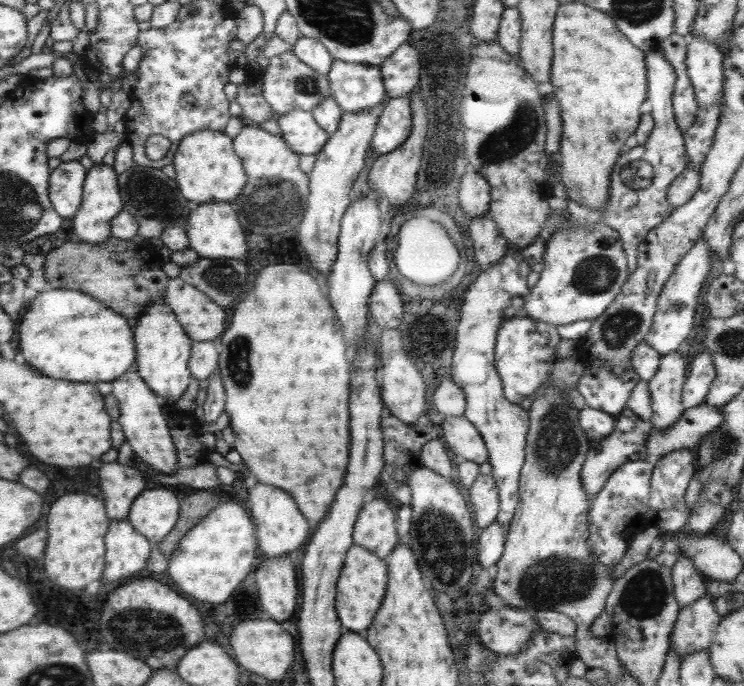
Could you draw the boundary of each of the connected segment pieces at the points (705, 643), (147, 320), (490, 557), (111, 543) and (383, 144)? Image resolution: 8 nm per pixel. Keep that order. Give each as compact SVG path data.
M705 592L696 600L691 606L682 607L677 617L678 621L675 623L675 628L671 633L670 644L671 648L679 653L681 658L685 658L692 652L699 652L710 647L713 641L713 635L718 629L718 624L721 622L721 614L716 611L715 597L710 592Z
M152 300L137 317L133 327L136 343L136 372L166 405L174 405L190 384L188 360L193 340L188 337L172 310L160 300Z
M498 521L480 530L477 536L477 562L485 569L492 568L502 556L506 544L506 527Z
M110 520L105 540L105 565L102 580L120 585L136 578L146 568L152 543L144 538L128 520Z
M390 98L379 115L371 148L380 155L400 147L410 136L413 128L413 113L410 99Z

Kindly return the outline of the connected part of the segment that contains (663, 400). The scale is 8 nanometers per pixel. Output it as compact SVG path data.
M680 352L661 355L658 370L648 381L654 429L672 427L685 411L681 395L688 366L688 359Z

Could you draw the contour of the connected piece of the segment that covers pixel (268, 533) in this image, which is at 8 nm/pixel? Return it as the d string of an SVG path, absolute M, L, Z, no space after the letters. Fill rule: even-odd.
M256 484L253 488L248 489L247 498L247 509L256 525L258 550L265 558L280 558L307 544L314 525L304 518L304 515L296 508L294 500L286 492L274 486Z

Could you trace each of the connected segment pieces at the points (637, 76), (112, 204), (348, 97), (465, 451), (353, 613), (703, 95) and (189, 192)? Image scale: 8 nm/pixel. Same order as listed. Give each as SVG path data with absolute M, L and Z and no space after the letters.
M581 1L559 3L553 26L553 56L550 75L550 83L554 86L553 93L556 100L558 100L557 104L559 105L560 119L562 120L562 133L559 139L559 150L557 151L560 156L559 166L562 169L559 173L559 179L570 199L590 209L604 209L604 207L608 205L606 201L608 201L608 195L610 195L608 194L610 172L612 171L613 165L618 161L621 152L625 150L625 141L637 130L636 126L639 126L639 119L641 118L640 104L642 104L647 97L646 53L634 46L630 40L628 40L624 34L620 34L618 30L619 28L614 24L614 20L612 20L611 16Z
M94 163L87 171L83 184L82 202L72 217L74 233L85 243L103 243L111 235L111 220L123 209L118 180L114 168L105 163Z
M333 59L327 77L343 113L360 113L384 103L387 92L378 66Z
M447 416L438 419L443 430L441 438L448 444L451 454L458 458L472 460L476 464L488 462L488 449L476 427L462 416Z
M352 545L347 552L337 583L336 613L345 630L366 630L372 624L388 589L386 561L367 548Z
M692 37L687 46L686 68L699 107L717 104L722 96L724 53L706 37Z
M204 130L192 132L180 142L173 156L175 182L184 198L193 203L232 203L239 198L248 178L240 157L233 149L233 139L224 132Z

